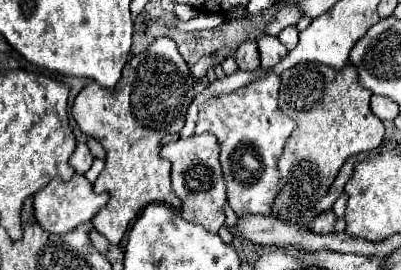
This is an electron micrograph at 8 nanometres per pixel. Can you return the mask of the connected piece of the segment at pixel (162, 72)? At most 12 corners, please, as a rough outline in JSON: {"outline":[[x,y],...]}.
{"outline":[[168,37],[114,89],[88,83],[74,121],[100,139],[92,225],[112,245],[146,205],[180,209],[160,139],[196,79]]}

